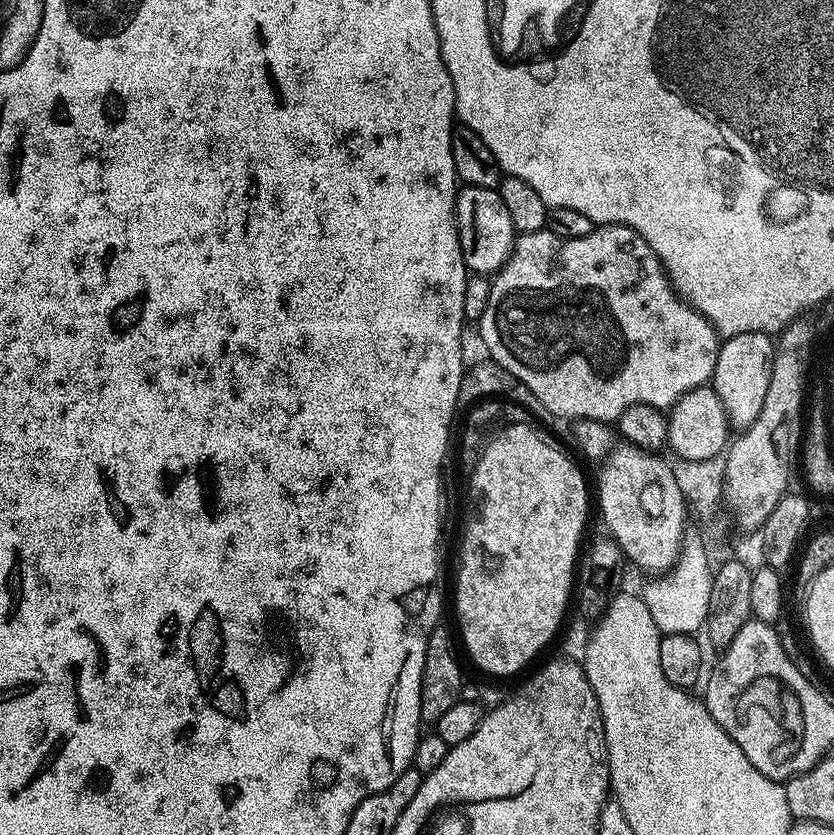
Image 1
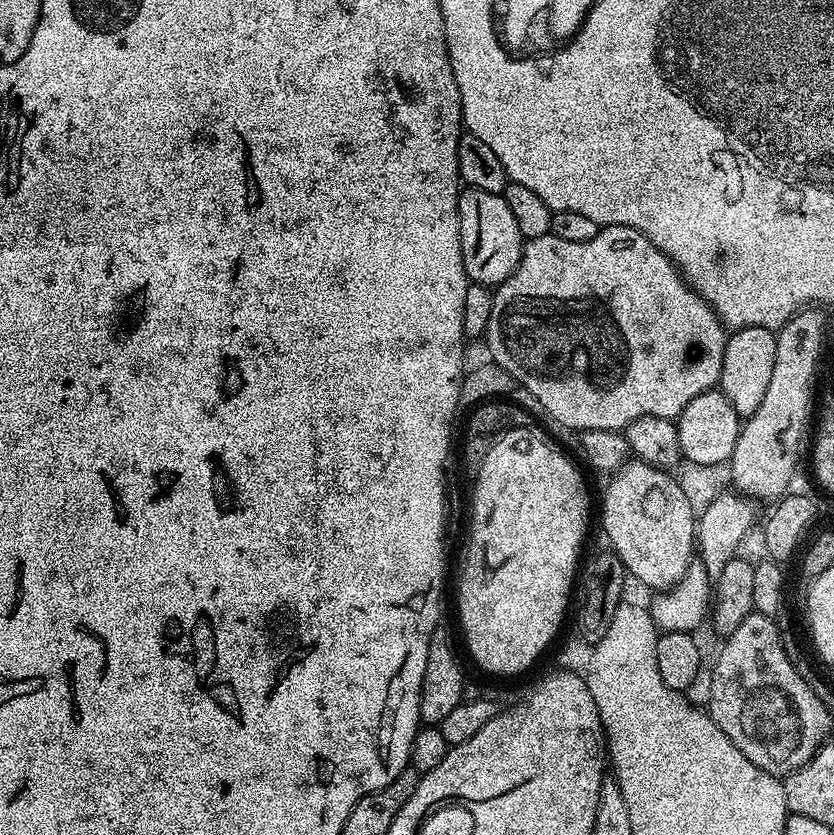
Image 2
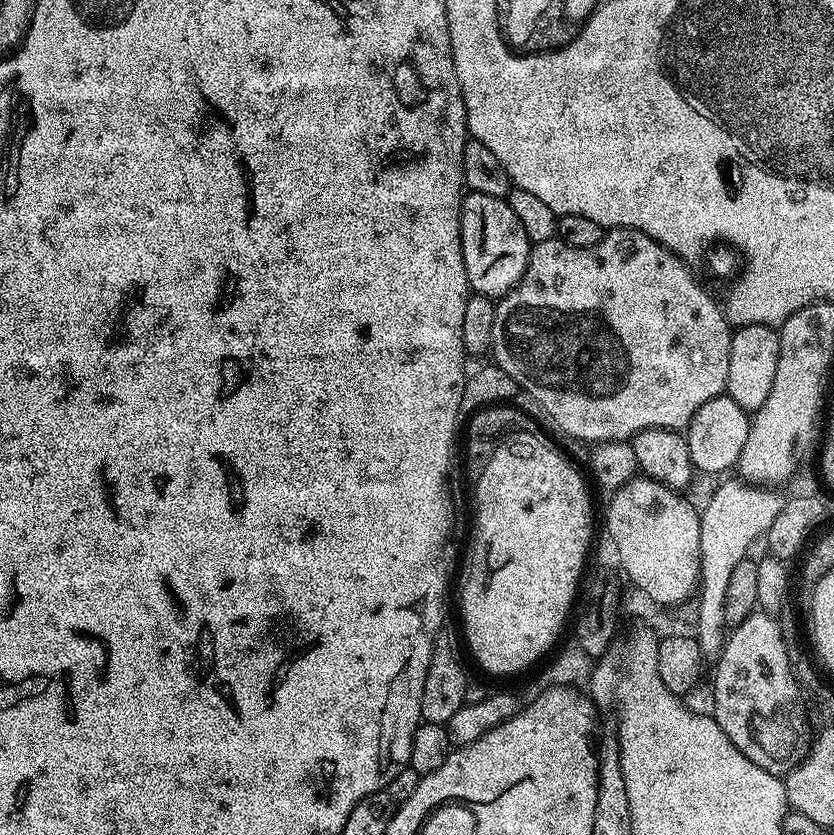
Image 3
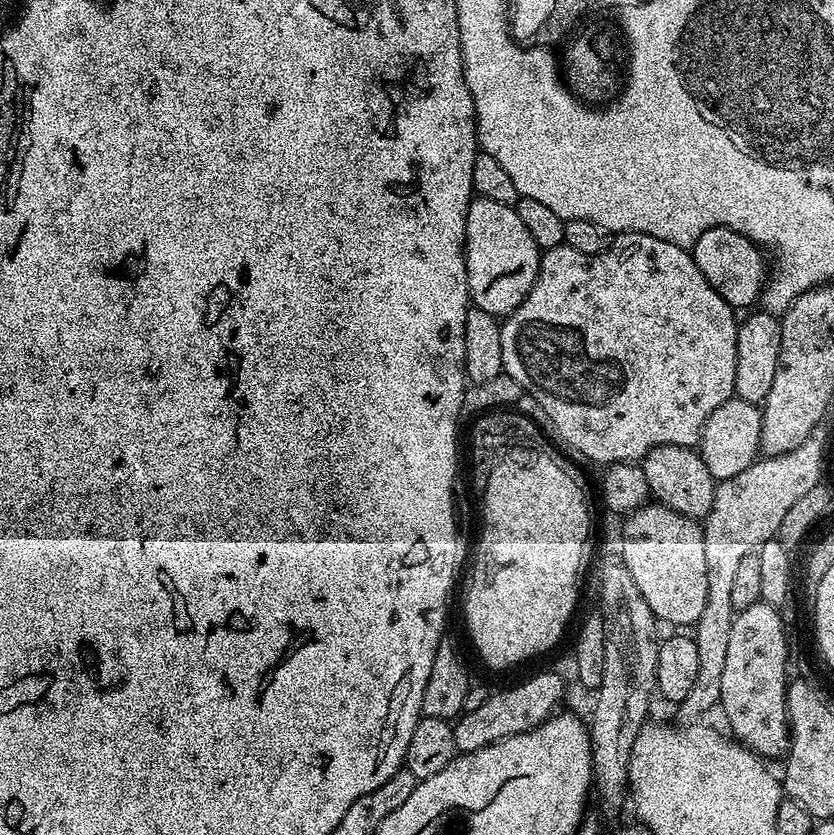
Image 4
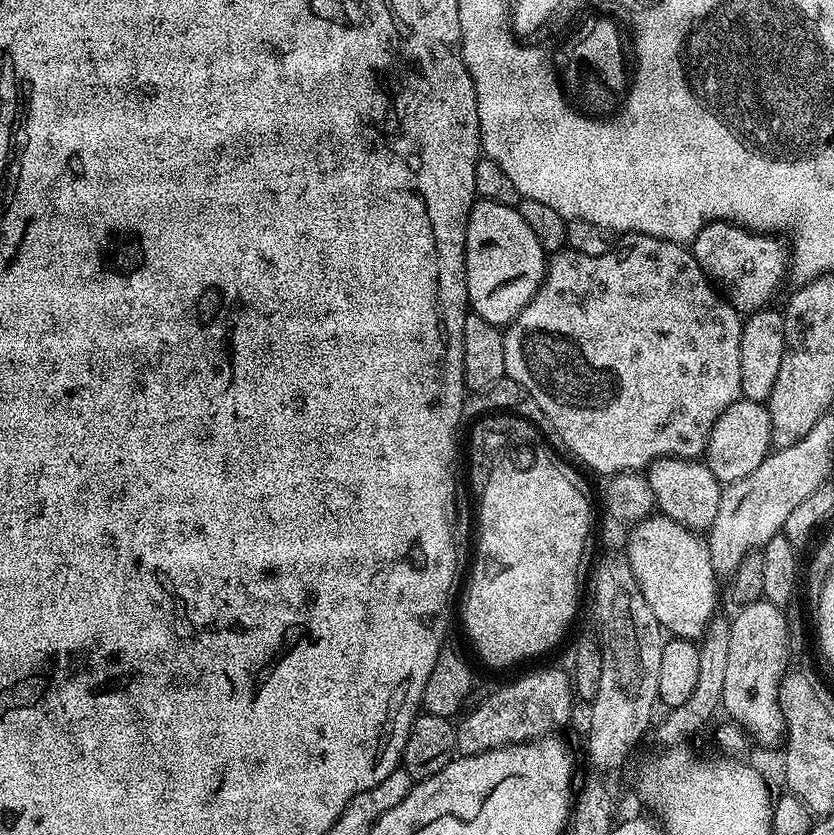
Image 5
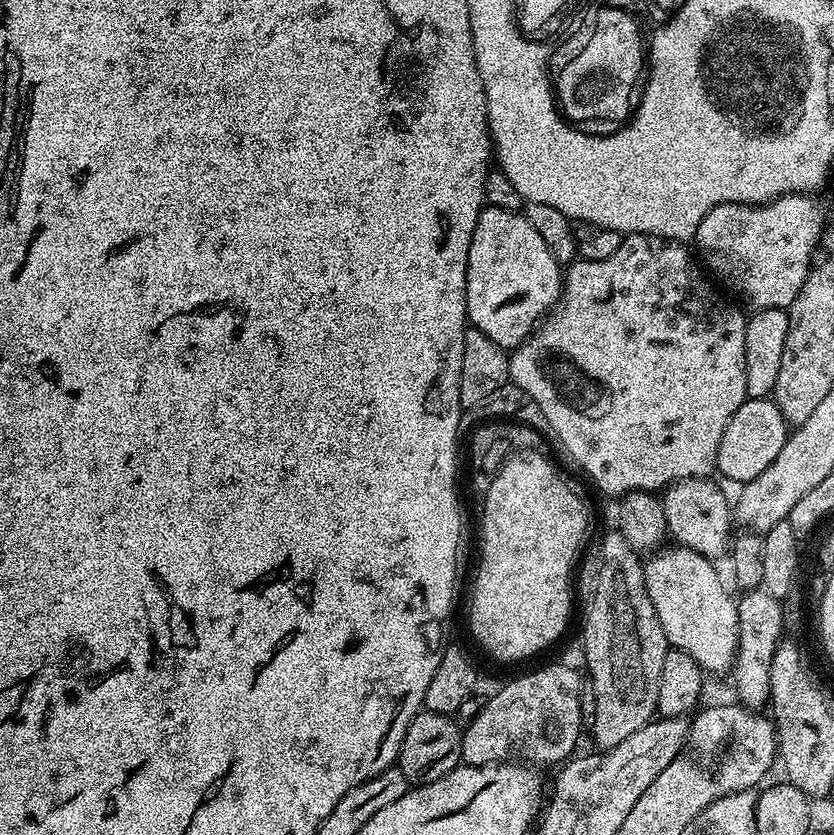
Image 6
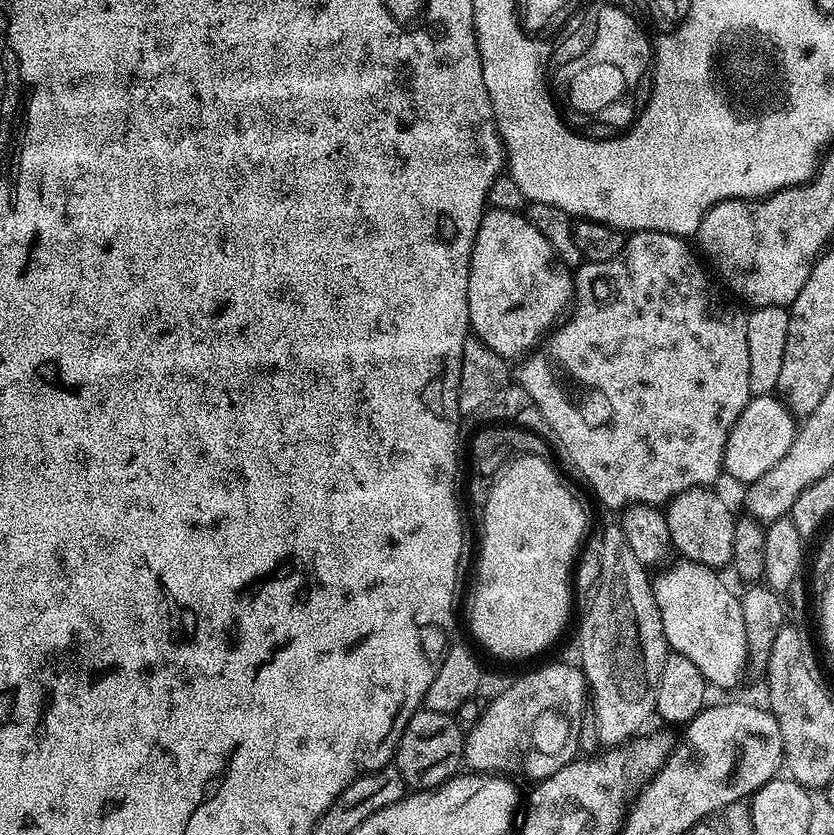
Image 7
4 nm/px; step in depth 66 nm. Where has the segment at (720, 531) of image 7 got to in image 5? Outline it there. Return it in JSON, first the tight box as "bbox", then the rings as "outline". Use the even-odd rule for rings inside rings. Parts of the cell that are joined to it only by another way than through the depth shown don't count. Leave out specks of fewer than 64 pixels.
{"bbox":[646,458,722,534],"outline":[[[665,458],[651,465],[647,469],[646,477],[651,489],[654,490],[656,507],[663,515],[697,534],[711,528],[714,518],[718,515],[722,485],[718,478],[714,478],[707,463],[696,458]]]}

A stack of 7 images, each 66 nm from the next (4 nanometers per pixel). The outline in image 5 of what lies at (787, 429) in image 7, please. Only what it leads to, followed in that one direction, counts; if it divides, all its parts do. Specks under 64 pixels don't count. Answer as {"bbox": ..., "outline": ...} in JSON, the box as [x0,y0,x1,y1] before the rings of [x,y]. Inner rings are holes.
{"bbox":[706,399,773,486],"outline":[[[739,399],[726,406],[714,424],[714,430],[708,439],[706,463],[718,478],[721,485],[727,486],[746,478],[753,470],[758,470],[762,462],[773,451],[772,422],[768,413],[767,403],[759,404],[753,400]]]}

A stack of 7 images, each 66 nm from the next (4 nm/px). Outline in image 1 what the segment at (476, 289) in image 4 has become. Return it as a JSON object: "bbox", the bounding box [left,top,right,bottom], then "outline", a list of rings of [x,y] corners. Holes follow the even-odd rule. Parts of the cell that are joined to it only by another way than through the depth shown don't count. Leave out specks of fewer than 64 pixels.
{"bbox":[456,186,517,274],"outline":[[[464,186],[456,193],[456,229],[460,235],[462,258],[469,273],[495,274],[508,261],[512,245],[517,238],[517,230],[510,222],[510,213],[502,203],[496,188]]]}

